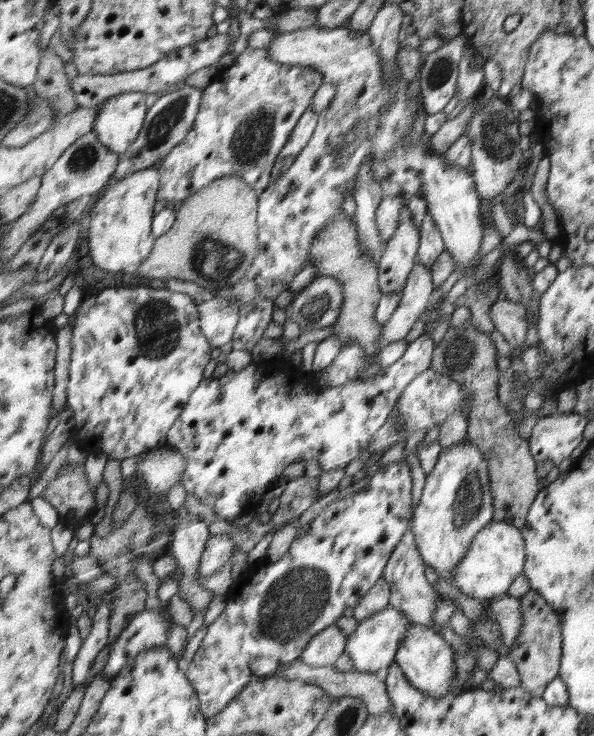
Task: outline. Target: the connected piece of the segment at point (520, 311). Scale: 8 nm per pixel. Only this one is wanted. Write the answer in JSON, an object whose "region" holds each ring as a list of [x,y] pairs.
{"region":[[[506,298],[498,301],[489,309],[494,328],[509,342],[512,351],[523,351],[523,343],[528,332],[526,310],[522,303]]]}

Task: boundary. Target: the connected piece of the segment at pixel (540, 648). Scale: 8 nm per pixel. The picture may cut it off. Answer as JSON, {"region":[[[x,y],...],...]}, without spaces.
{"region":[[[530,590],[520,597],[520,613],[522,613],[522,628],[509,648],[509,657],[514,661],[520,675],[520,687],[532,695],[542,696],[546,686],[558,678],[561,661],[561,629],[560,616],[554,613],[552,606],[538,594]]]}

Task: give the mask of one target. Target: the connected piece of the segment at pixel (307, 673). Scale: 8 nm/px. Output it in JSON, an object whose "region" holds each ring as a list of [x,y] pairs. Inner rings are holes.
{"region":[[[298,658],[291,662],[291,664],[279,666],[279,668],[275,670],[274,677],[317,684],[317,686],[320,686],[324,691],[329,692],[331,698],[338,699],[344,696],[348,697],[348,695],[350,695],[350,697],[361,698],[361,702],[365,703],[365,706],[368,707],[370,714],[373,716],[384,714],[387,710],[393,710],[393,704],[387,696],[387,689],[382,681],[381,674],[378,673],[367,673],[356,670],[342,672],[339,671],[335,665],[315,667],[304,664]]]}

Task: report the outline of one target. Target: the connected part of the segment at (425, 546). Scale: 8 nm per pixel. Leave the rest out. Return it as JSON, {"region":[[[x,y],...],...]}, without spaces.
{"region":[[[469,438],[442,449],[436,465],[426,477],[420,503],[416,506],[410,525],[422,561],[426,566],[431,567],[438,577],[452,578],[456,567],[464,559],[464,555],[473,544],[475,537],[492,520],[494,506],[492,506],[493,494],[490,494],[490,487],[488,486],[488,476],[486,476],[486,458]]]}

